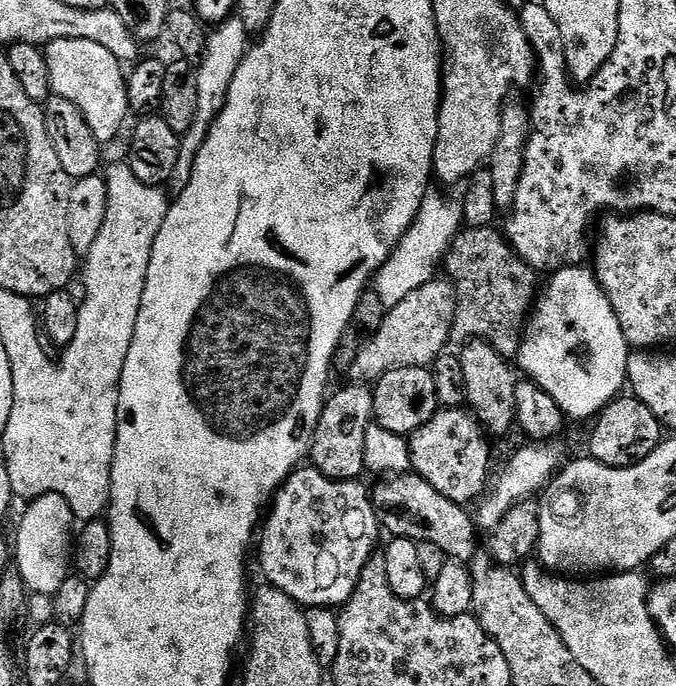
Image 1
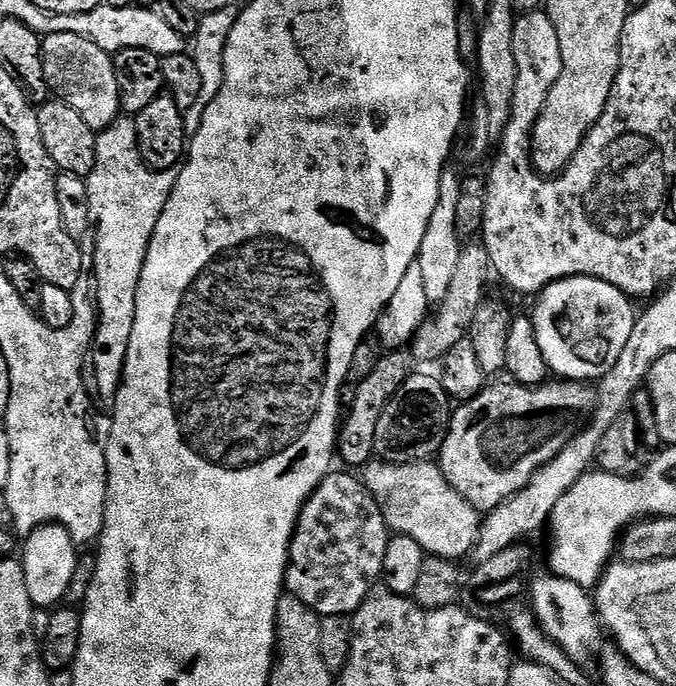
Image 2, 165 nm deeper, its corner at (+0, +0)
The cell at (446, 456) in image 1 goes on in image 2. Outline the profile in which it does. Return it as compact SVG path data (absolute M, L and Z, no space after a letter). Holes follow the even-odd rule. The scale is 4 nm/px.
M512 378L505 379L506 380L502 381L501 384L489 383L473 400L461 403L459 407L453 411L448 433L438 453L438 463L442 474L446 478L446 482L450 482L450 486L454 486L454 490L458 490L458 494L462 494L462 498L466 498L466 502L470 502L470 506L474 506L477 512L481 514L492 512L499 504L506 502L514 494L518 494L518 490L522 490L530 482L530 478L535 472L542 466L546 466L546 462L553 460L554 457L575 438L576 433L580 431L585 422L591 421L592 413L595 412L598 403L597 389L588 382L552 378L545 383L530 386L518 384Z

